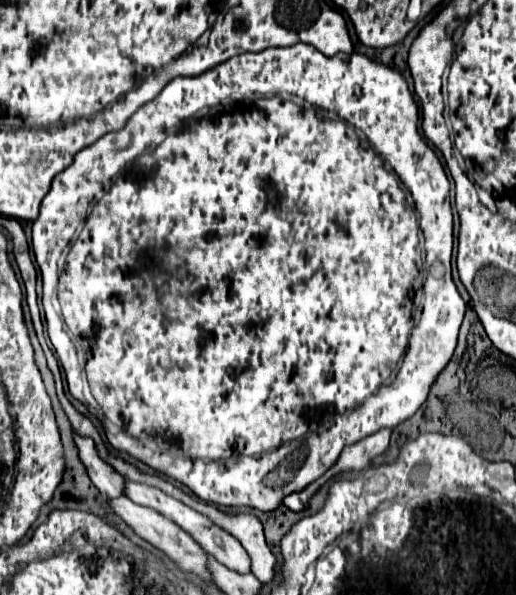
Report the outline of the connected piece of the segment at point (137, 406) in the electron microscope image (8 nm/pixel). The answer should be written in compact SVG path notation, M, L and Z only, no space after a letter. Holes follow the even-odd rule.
M294 44L294 46L290 46L290 48L266 48L266 50L262 50L262 52L258 52L258 54L240 54L240 55L238 55L238 56L234 56L234 57L232 57L232 58L230 58L230 60L226 60L226 62L224 62L224 64L218 64L218 66L214 66L214 68L210 68L210 70L206 70L206 74L200 74L200 76L198 76L198 78L174 78L174 82L168 82L168 84L166 84L166 90L164 90L164 92L162 92L162 94L160 94L160 96L158 96L158 98L154 98L154 102L148 102L148 104L146 104L146 106L142 106L142 108L140 108L140 110L138 110L138 114L134 114L134 118L130 118L130 122L126 122L126 126L124 126L124 128L122 128L122 130L118 130L118 132L114 132L114 134L104 134L104 136L102 136L102 138L100 138L100 140L98 140L98 142L94 142L94 146L88 146L88 148L86 148L86 150L80 150L80 152L78 152L78 154L76 154L76 158L74 158L74 162L72 162L72 166L68 166L68 168L66 168L66 170L64 170L64 172L62 172L62 174L58 174L58 178L54 178L54 182L52 182L52 188L50 188L50 194L46 194L46 198L44 198L44 200L42 200L42 206L40 206L40 216L38 216L38 218L36 218L36 220L34 220L34 226L32 226L32 250L33 250L33 252L34 252L34 255L35 255L35 258L36 258L36 262L38 262L38 266L40 266L40 270L42 270L42 280L44 280L44 310L46 310L46 330L47 330L47 334L48 334L48 337L49 337L49 339L50 339L50 342L51 342L51 344L52 344L52 346L53 346L53 348L54 348L54 350L55 350L55 355L56 355L56 358L58 358L58 362L60 362L60 364L62 364L62 368L64 368L64 372L66 372L66 380L68 380L68 390L70 390L70 394L72 394L72 396L74 396L74 398L76 398L76 400L80 400L80 402L84 402L84 374L86 374L86 380L88 380L88 386L90 386L90 394L92 394L92 398L94 398L94 402L96 402L96 406L98 406L98 408L100 408L100 414L102 414L102 420L104 420L104 424L106 424L106 426L104 426L104 430L106 430L106 438L108 438L108 442L110 442L110 446L112 446L112 448L116 448L116 450L120 450L120 452L126 452L126 454L130 454L130 456L132 456L132 458L136 458L136 460L140 460L140 462L144 462L144 464L146 464L146 466L150 466L150 468L154 468L154 470L156 470L156 472L160 472L160 474L164 474L164 476L168 476L168 478L172 478L172 480L176 480L176 482L180 482L180 484L184 484L184 486L188 486L188 488L190 488L190 490L192 490L192 492L194 492L194 494L196 494L196 496L198 496L198 498L200 498L200 500L204 500L204 502L212 502L212 504L218 504L218 506L226 506L226 508L256 508L256 510L262 510L262 512L274 512L274 510L276 510L276 508L278 508L278 506L280 506L280 504L282 504L282 500L284 500L284 496L286 496L286 494L292 494L292 492L302 492L302 490L304 490L304 488L306 488L306 486L308 486L308 484L312 484L312 482L314 482L314 480L318 480L318 478L320 478L320 476L322 476L322 474L324 474L324 472L326 472L326 470L328 470L328 468L332 468L332 466L334 466L334 462L336 462L336 460L338 460L338 456L340 456L340 452L342 452L342 448L344 448L344 446L348 446L348 444L356 444L356 442L360 442L360 440L362 440L362 438L366 438L366 436L370 436L370 434L374 434L374 432L378 432L378 430L380 430L380 428L390 428L390 430L394 430L394 428L396 428L396 426L398 426L398 424L402 424L402 422L404 422L404 420L408 420L408 418L412 418L412 416L414 416L414 414L416 414L416 412L418 412L418 408L420 408L420 406L422 406L422 404L424 404L424 402L426 402L426 398L428 398L428 392L430 392L430 388L432 388L432 384L434 384L434 382L436 382L436 378L438 378L438 374L440 374L440 372L442 372L442 370L444 370L444 368L446 368L446 364L448 364L448 362L450 362L450 358L452 358L452 354L454 354L454 348L456 348L456 340L458 340L458 330L460 330L460 324L462 324L462 318L464 318L464 308L466 308L466 304L464 304L464 300L463 300L463 299L462 299L462 297L461 297L461 295L460 295L460 293L459 293L459 292L458 292L458 289L457 289L457 287L456 287L456 284L455 284L455 283L454 283L454 281L453 281L453 278L452 278L452 267L451 267L451 258L452 258L452 249L453 249L453 240L454 240L454 236L453 236L453 232L454 232L454 216L452 216L452 206L451 206L451 201L450 201L450 198L448 198L448 196L450 196L450 194L448 194L448 192L451 192L451 188L450 188L450 182L449 182L449 180L448 180L448 178L446 178L446 174L444 174L444 168L442 168L442 164L440 164L440 160L438 160L438 156L436 156L436 154L434 154L434 150L432 150L432 148L430 148L430 146L428 146L428 144L426 144L426 142L424 142L424 140L422 140L422 136L420 136L420 134L418 134L418 106L416 106L416 102L414 102L414 98L412 98L412 94L410 94L410 88L408 88L408 82L406 82L406 80L404 80L404 76L402 76L402 74L400 74L400 72L398 72L398 70L394 70L394 68L390 68L390 66L386 66L386 64L382 64L382 62L374 62L374 60L370 60L370 58L366 58L366 56L362 56L362 54L344 54L344 52L338 52L338 54L334 54L334 56L324 56L324 54L322 54L322 52L318 52L318 50L316 50L316 48L314 48L314 46L310 46L310 44ZM356 86L358 86L358 88L360 88L360 92L362 92L362 96L360 96L360 98L358 98L358 96L356 96L356 94L354 94L354 88L356 88ZM268 102L286 102L286 112L284 112L284 114L282 114L282 112L280 112L280 114L268 114ZM214 106L224 106L224 108L220 108L220 110L218 110L218 112L214 112L214 114L210 114L210 116L206 116L206 118L200 118L200 116L198 116L198 112L202 112L202 110L204 110L204 108L214 108ZM354 126L356 126L356 128L358 128L358 130L362 130L362 132L364 132L364 134L366 134L366 136L370 136L370 140L372 140L372 142L374 142L374 146L376 146L376 150L378 150L378 152L376 152L376 150L374 150L374 146L372 146L372 142L368 142L368 138L362 138L362 134L358 134L358 130L354 130ZM236 128L238 128L238 130L240 130L240 132L250 132L250 130L252 130L252 134L248 134L248 136L246 136L246 134L244 134L244 136L240 136L240 138L238 138L238 136L236 136L236 134L232 134L232 132L234 132L234 130L236 130ZM164 138L174 138L174 140L172 140L172 142L176 142L176 144L172 144L172 142L168 142L168 144L164 144ZM378 154L380 154L380 156L382 156L382 158L384 158L384 160L388 160L388 162L390 162L390 166L392 166L392 170L394 170L394 172L396 172L396 174L398 174L398 176L400 176L400 180L402 180L402 182L404 182L404 184L406 184L406 188L408 188L408 190L410 190L410 192L412 192L412 196L414 196L414 202L416 202L416 206L418 206L418 210L420 210L420 213L418 213L418 214L419 214L419 217L420 217L420 229L421 229L421 232L422 232L422 234L423 234L423 236L424 236L424 251L425 251L425 255L426 255L426 260L428 260L428 276L426 276L426 282L424 282L424 308L422 308L422 318L420 318L420 322L418 322L418 326L416 326L416 328L414 328L414 322L412 322L412 310L414 310L414 294L416 294L416 282L420 282L420 278L418 278L418 274L420 274L420 270L418 270L418 265L419 265L419 264L418 264L418 263L422 263L422 261L423 261L423 260L424 260L424 253L423 253L423 249L422 249L422 247L421 247L421 245L420 245L420 240L419 240L419 223L418 223L418 219L417 219L417 217L416 217L416 214L415 214L415 212L414 212L414 208L412 208L412 207L411 207L411 206L410 206L410 204L408 204L408 202L406 202L406 188L402 188L402 186L400 186L400 180L398 180L398 178L396 178L396 176L394 176L394 174L392 174L392 172L386 172L386 168L384 168L384 162L382 162L382 158L380 158L380 156L378 156ZM196 158L198 158L198 160L200 160L200 162L202 162L202 168L204 168L204 164L208 164L208 162L210 162L210 168L212 168L212 162L214 162L214 168L216 168L216 170L196 170L196 166L194 166L194 164L196 164ZM170 238L173 238L173 239L174 239L174 240L176 240L176 242L178 242L178 244L170 244L170 247L169 247L169 242L170 242ZM346 264L348 264L348 272L350 272L350 274L346 274L346 278L344 278L344 280L342 280L342 266L346 266ZM184 286L186 286L186 292L190 292L190 294L186 294L186 314L184 314ZM384 288L396 288L396 290L394 290L394 292L390 292L390 290L388 290L388 296L386 296L386 292L384 292L384 296L382 296L382 294L378 294L378 290L384 290ZM402 357L403 357L403 362L402 362L402 365L401 365L401 367L400 367L400 368L399 368L399 370L398 370L398 374L396 374L396 376L394 376L394 380L392 380L392 382L388 382L388 384L386 384L386 386L382 386L382 390L377 390L377 387L378 387L378 386L379 386L379 385L380 385L380 384L384 384L384 382L386 382L386 380L387 380L387 379L388 379L388 378L389 378L389 377L390 377L390 375L391 375L391 374L392 374L392 370L394 370L394 368L396 368L396 366L398 366L398 362L399 362L399 360L400 360L400 359L401 359L401 358L402 358ZM288 456L292 456L292 458L296 458L296 474L294 474L294 472L292 472L292 474L288 474L288 476L286 476L286 478L282 478L282 480L278 480L278 484L276 484L276 482L274 482L274 478L268 478L268 476L270 476L270 474L272 474L272 472L274 472L274 470L278 470L278 468L280 468L280 464L282 464L282 462L284 462L284 460L286 460L286 458L287 458L287 457L288 457Z

